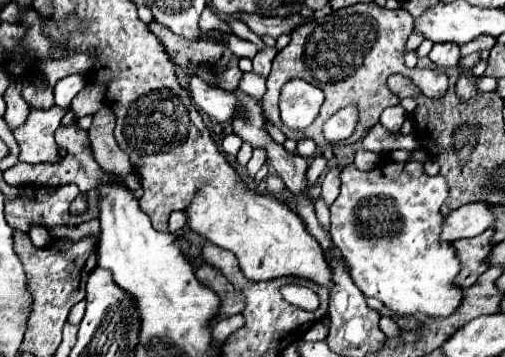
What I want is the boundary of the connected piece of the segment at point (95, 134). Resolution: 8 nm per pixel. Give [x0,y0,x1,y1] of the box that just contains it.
[89,108,134,177]

